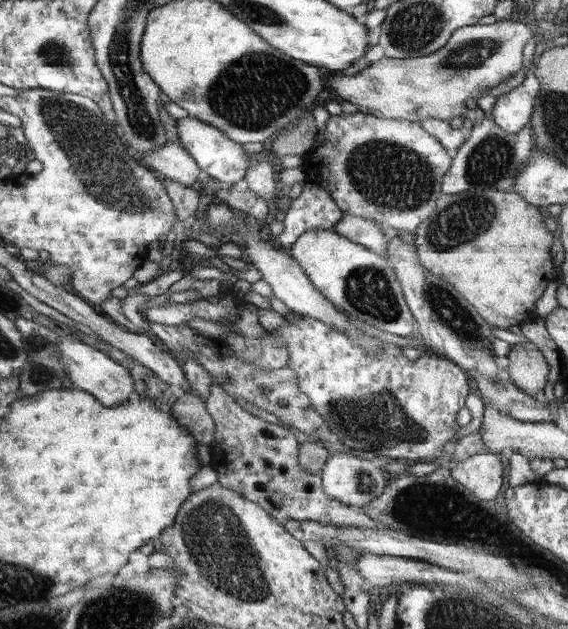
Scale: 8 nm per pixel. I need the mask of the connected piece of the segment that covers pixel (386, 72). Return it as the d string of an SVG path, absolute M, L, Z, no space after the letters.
M506 18L497 20L493 25L465 26L456 30L447 45L435 53L409 59L384 56L353 75L328 72L326 83L327 87L333 89L342 99L355 104L358 112L363 114L419 123L425 122L427 117L449 122L455 117L464 117L467 114L465 109L467 99L479 99L481 95L499 87L501 83L505 83L507 79L515 77L515 73L521 71L523 49L533 36L530 19L517 22Z

